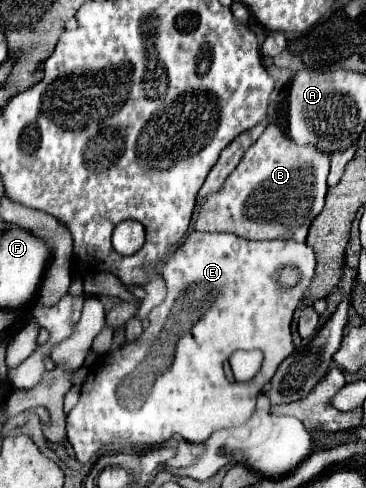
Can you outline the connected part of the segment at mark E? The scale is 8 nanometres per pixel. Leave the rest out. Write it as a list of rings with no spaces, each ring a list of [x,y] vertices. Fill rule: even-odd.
[[[192,232],[178,248],[174,248],[164,264],[162,264],[162,278],[166,282],[166,298],[160,306],[152,308],[152,312],[148,314],[148,328],[142,332],[142,336],[134,342],[126,342],[120,350],[116,352],[110,352],[108,358],[100,358],[92,368],[90,368],[90,374],[84,382],[84,388],[82,388],[82,394],[80,394],[80,400],[78,404],[70,410],[68,418],[66,418],[66,432],[68,432],[68,442],[72,444],[74,452],[76,452],[76,458],[86,464],[100,448],[104,446],[126,446],[126,444],[132,444],[132,446],[156,446],[156,444],[164,444],[166,440],[170,440],[174,434],[180,434],[186,442],[192,442],[192,444],[202,444],[214,430],[218,428],[230,428],[230,426],[238,426],[238,424],[244,424],[250,414],[254,412],[254,406],[256,406],[256,396],[264,390],[264,386],[272,380],[276,368],[280,366],[280,362],[290,356],[290,352],[294,350],[292,346],[292,334],[290,334],[290,320],[294,316],[294,310],[300,302],[300,298],[304,296],[312,276],[314,276],[314,268],[316,268],[316,260],[314,260],[314,252],[308,244],[298,244],[298,242],[292,242],[292,240],[262,240],[262,242],[252,242],[252,240],[244,240],[244,238],[238,238],[234,234],[204,234],[204,232]],[[286,266],[292,266],[298,270],[300,274],[300,280],[296,286],[292,288],[284,288],[280,282],[278,282],[278,274],[282,268]],[[238,348],[258,348],[264,352],[264,366],[262,370],[250,380],[250,382],[228,382],[226,380],[226,374],[224,374],[224,362],[230,358],[230,354]]]

